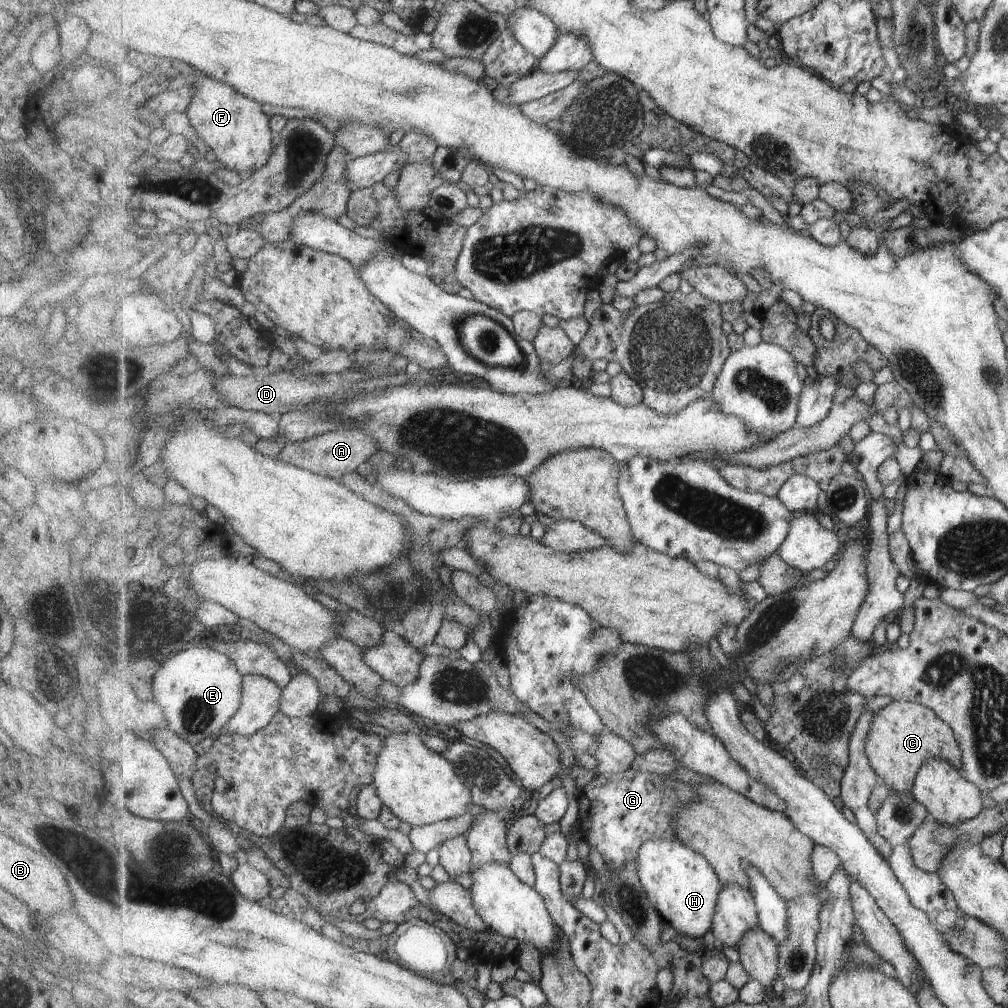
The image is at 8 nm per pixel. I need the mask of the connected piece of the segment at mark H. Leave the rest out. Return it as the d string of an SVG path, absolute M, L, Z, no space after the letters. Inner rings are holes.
M677 837L673 840L655 838L643 844L636 863L646 897L653 904L653 908L659 911L661 918L677 933L702 939L712 930L723 884L710 860L691 850L690 845L683 844Z

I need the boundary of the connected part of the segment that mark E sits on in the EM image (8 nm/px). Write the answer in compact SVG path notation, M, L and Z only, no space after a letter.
M193 646L171 656L157 672L153 690L169 727L192 746L209 743L231 722L243 702L244 676L230 656L212 648Z

